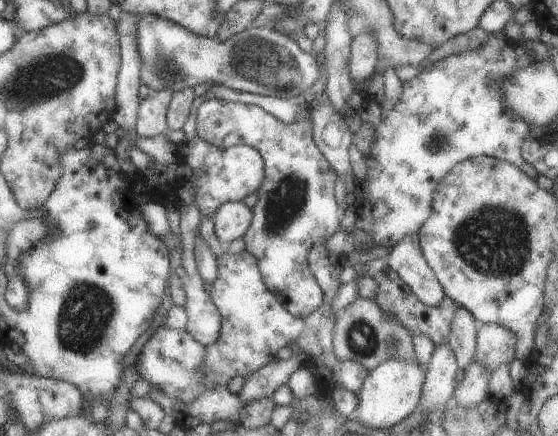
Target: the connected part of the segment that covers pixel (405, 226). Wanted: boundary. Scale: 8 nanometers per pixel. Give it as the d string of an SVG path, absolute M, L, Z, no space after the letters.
M499 31L489 36L489 40L483 42L479 48L447 56L425 67L421 74L417 74L415 78L402 84L399 100L391 108L387 117L379 122L378 135L371 142L369 156L365 159L367 178L361 182L359 190L363 192L365 198L375 200L375 202L369 202L375 208L369 208L369 214L371 214L369 222L365 220L353 222L351 229L347 230L353 238L354 248L359 248L363 242L367 242L368 249L375 246L391 249L395 242L398 242L399 238L403 238L405 234L418 233L419 226L422 226L427 216L431 214L434 184L443 178L443 174L431 174L431 152L433 150L443 170L453 168L457 162L462 162L465 158L484 155L513 164L519 170L523 170L523 173L527 174L531 180L536 180L538 173L531 164L523 160L520 154L521 144L527 137L529 126L521 118L511 114L495 92L495 82L507 78L509 74L513 74L515 70L527 64L532 64L529 56L525 56L525 52L519 46L511 43Z

